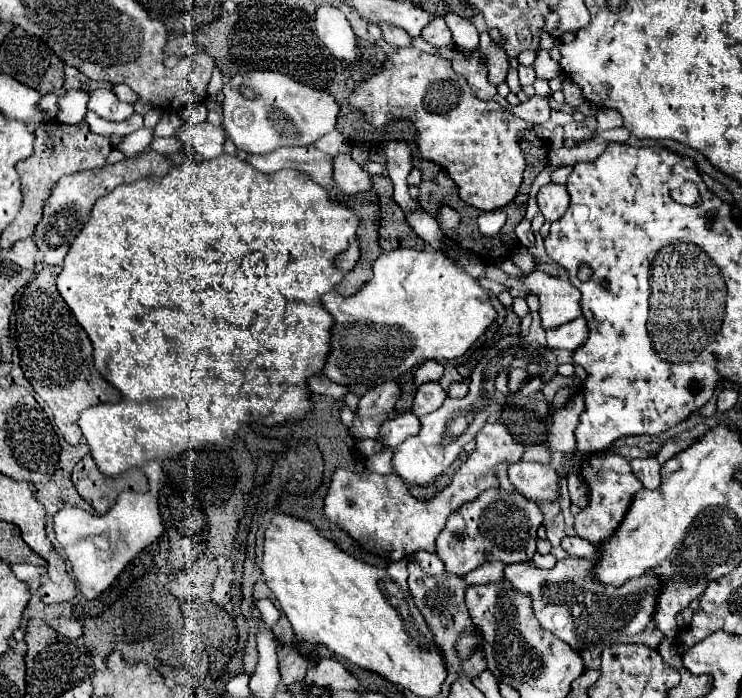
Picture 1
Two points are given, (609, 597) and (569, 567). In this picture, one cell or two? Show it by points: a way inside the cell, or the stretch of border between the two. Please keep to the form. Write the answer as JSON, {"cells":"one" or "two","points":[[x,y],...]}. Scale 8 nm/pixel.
{"cells":"one","points":[[593,588]]}

